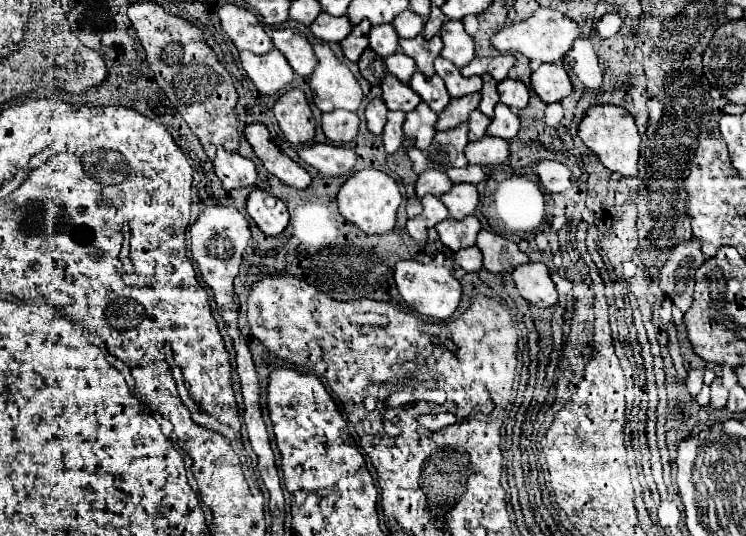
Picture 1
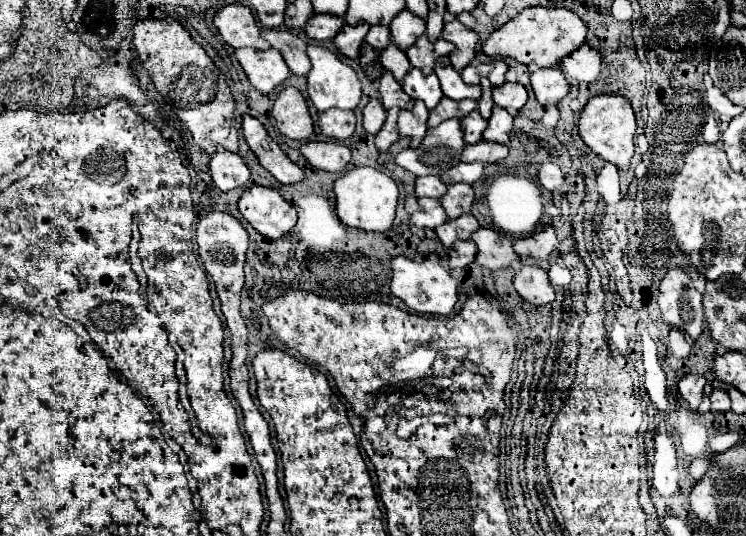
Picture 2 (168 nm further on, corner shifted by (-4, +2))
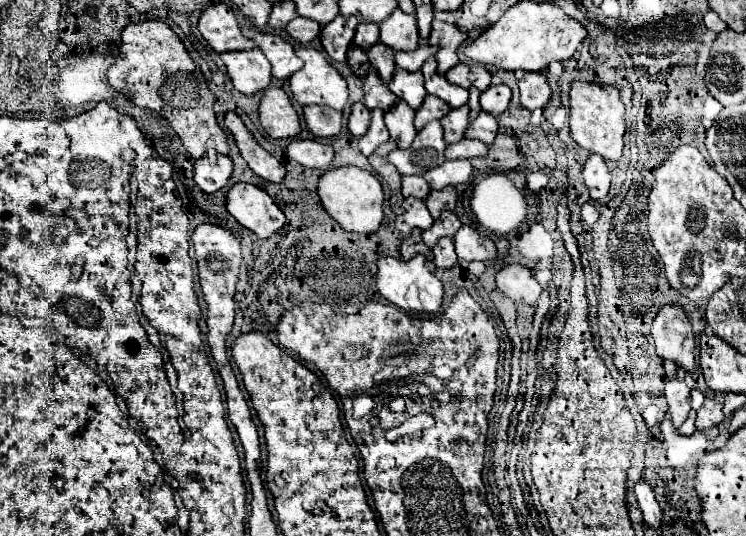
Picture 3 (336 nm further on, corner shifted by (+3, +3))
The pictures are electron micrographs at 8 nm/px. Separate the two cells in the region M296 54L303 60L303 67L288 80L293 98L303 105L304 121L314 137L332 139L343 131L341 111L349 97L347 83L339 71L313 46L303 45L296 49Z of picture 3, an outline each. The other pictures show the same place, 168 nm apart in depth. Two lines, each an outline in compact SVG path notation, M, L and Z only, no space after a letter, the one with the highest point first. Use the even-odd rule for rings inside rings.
M303 45L297 48L296 54L299 59L303 60L303 67L293 73L288 80L293 98L303 106L322 105L341 112L347 104L349 90L339 71L333 65L330 65L320 51L311 45Z
M322 105L303 106L304 121L314 137L334 138L342 129L342 113Z

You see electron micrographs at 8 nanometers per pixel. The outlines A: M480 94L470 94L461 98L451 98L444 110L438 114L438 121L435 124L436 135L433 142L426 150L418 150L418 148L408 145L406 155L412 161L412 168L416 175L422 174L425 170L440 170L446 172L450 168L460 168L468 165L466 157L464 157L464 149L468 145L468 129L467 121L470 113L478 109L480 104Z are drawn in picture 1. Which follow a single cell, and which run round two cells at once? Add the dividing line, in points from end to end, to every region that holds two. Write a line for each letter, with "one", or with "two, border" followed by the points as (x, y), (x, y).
A: two, border (466, 122), (463, 121), (448, 129), (437, 131)

